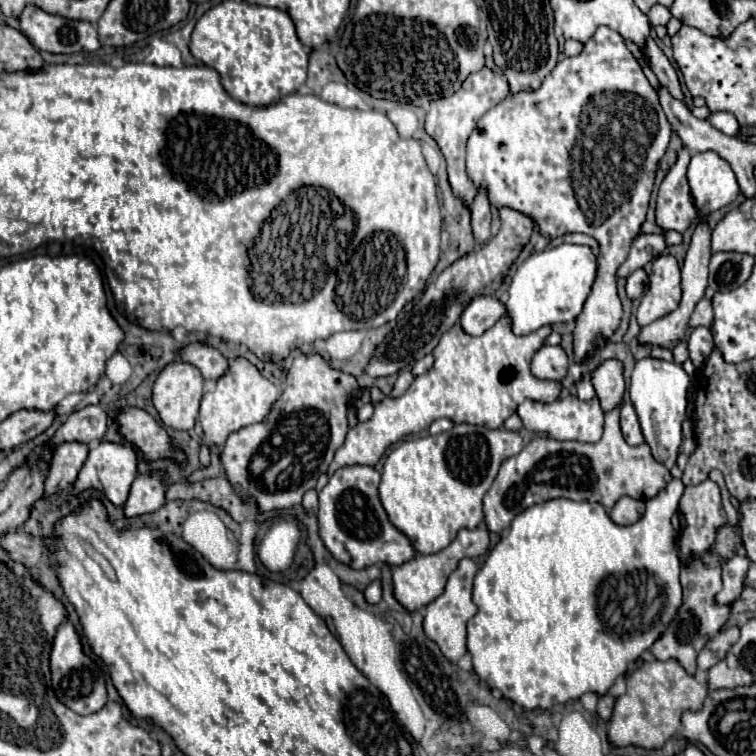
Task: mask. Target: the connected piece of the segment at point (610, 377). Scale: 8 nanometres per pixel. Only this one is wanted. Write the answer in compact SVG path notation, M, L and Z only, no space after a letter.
M606 360L592 372L592 384L604 412L610 412L622 404L624 396L624 376L622 364L618 360Z

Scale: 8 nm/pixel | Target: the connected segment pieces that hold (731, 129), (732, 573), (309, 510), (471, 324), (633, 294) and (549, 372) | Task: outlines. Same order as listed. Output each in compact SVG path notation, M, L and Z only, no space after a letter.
M730 112L710 114L708 122L710 122L716 130L720 130L720 132L724 132L724 134L728 134L728 136L738 136L740 126L738 126L738 122L734 120L734 116L730 116Z
M734 554L732 558L722 562L722 590L716 594L716 604L732 604L742 594L742 582L746 576L746 570L750 566L750 560L746 556Z
M316 490L306 492L306 496L302 500L302 506L304 506L304 512L306 514L314 514L316 512L316 506L318 506L318 492Z
M492 296L474 298L460 316L460 326L470 336L482 336L488 328L492 328L500 316L506 312L504 304L500 304Z
M638 270L638 272L630 274L628 282L626 282L626 294L628 294L628 298L636 300L638 296L642 296L644 290L646 290L644 284L648 284L648 276L646 276L644 270Z
M542 346L532 358L532 374L538 380L562 380L568 364L570 360L560 346Z

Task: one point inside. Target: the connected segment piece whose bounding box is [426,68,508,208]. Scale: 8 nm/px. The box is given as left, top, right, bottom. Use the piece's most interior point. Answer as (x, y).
(449, 121)

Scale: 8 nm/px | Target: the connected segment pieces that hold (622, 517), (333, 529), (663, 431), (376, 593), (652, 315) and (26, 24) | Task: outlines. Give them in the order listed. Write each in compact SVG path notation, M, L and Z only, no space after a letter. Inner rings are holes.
M622 496L614 504L614 508L610 512L610 518L620 526L628 526L628 524L636 524L642 514L644 514L644 502L642 500L636 500L636 498L630 498L630 496Z
M344 466L330 476L328 484L320 492L320 538L338 562L348 564L354 570L362 570L376 562L398 566L414 558L410 540L390 524L380 504L378 484L380 474L372 466Z
M654 358L638 360L630 378L628 394L636 408L644 440L650 446L654 460L664 464L666 468L672 468L676 464L676 458L680 452L682 420L686 416L690 384L692 384L692 378L682 370L680 364L654 360Z
M378 580L372 582L372 584L364 590L364 598L366 598L366 602L372 604L372 606L382 600L382 588L380 588L380 582L378 582Z
M662 254L652 262L650 288L642 298L636 314L638 324L648 326L654 320L674 312L674 308L678 308L680 296L682 296L682 278L678 262L670 254Z
M28 4L20 14L20 30L28 36L36 50L52 52L52 54L74 54L74 52L94 52L100 48L96 26L84 20L70 20L62 16L54 16L38 8L36 4Z

